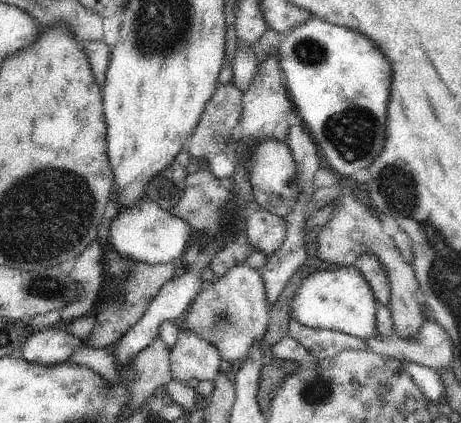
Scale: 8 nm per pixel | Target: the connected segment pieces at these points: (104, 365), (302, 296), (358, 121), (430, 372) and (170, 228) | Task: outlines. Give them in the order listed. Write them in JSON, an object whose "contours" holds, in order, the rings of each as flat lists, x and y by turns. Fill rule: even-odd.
{"contours":[[[112,343,104,348,93,348,88,345,78,348,68,362,75,365,88,365,96,373,99,373,109,383,120,383,122,380,118,374,114,350,118,348,119,343]],[[357,267,317,271,318,273,303,278,291,304,291,317,296,317,302,324,311,327,332,329,361,339,378,339,382,336,376,327,378,304,374,291]],[[312,17,282,34,278,50,280,68,287,84,287,93,294,104,295,116,308,130,308,138,317,144,326,167,346,181,350,181,357,170,369,169,386,146,384,124,394,78,390,58,384,56,378,44,366,36,350,28,330,24,320,17]],[[400,360,400,365,410,374,412,380,420,387,420,391,425,394,427,399,436,401,445,399,444,385,441,381,439,372,434,367,429,367,410,360]],[[144,197,143,201,140,201,139,205,134,205,130,212,124,209,119,212,117,217,113,218,109,227,109,248,124,260,149,265,165,265,174,259,180,260,185,257,191,234,192,229,187,222,172,216,168,211,161,209,154,201]]]}

